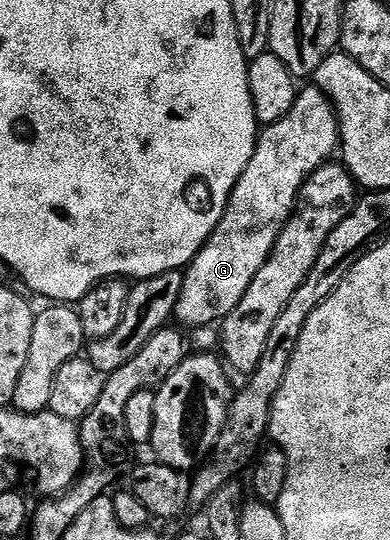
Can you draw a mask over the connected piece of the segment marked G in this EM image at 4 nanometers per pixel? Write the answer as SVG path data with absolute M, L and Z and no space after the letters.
M299 88L296 103L292 103L292 111L288 111L284 119L259 132L252 159L248 167L244 167L244 175L240 175L216 231L184 270L180 299L174 308L179 326L191 325L198 329L213 321L225 321L236 303L244 299L248 283L256 279L256 271L264 267L274 250L276 239L298 204L302 184L321 165L327 164L333 153L335 156L340 134L334 104L322 89L309 88Z

